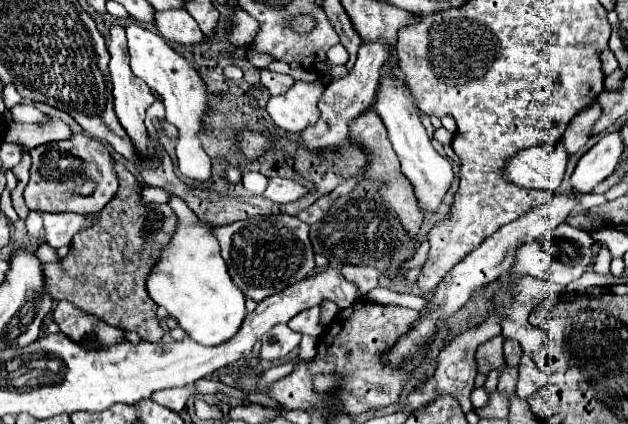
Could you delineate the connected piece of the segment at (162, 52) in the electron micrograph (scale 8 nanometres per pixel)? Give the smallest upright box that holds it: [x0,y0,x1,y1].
[127,22,211,182]

